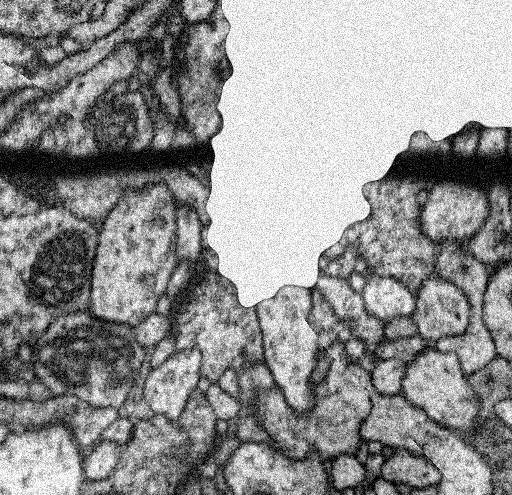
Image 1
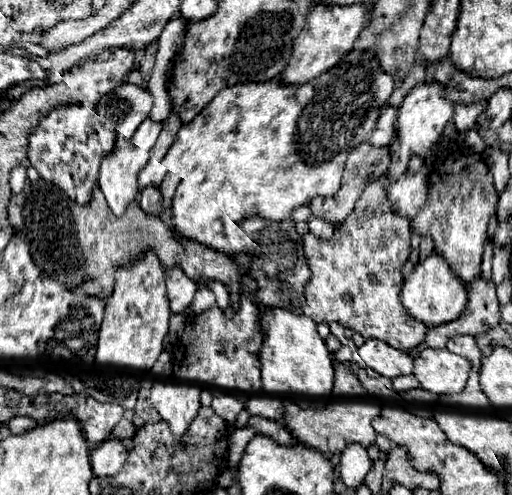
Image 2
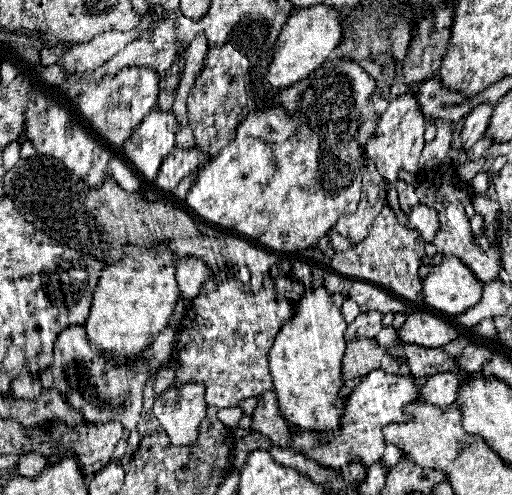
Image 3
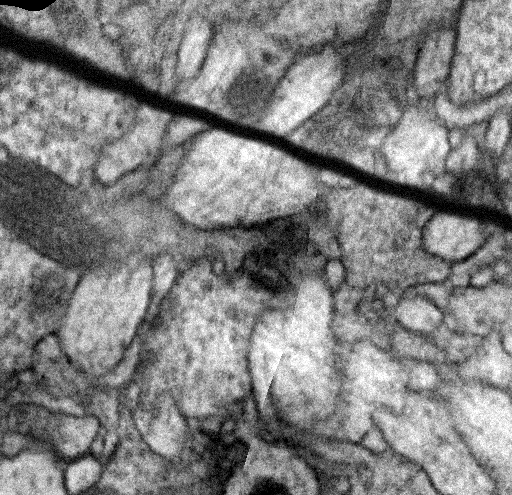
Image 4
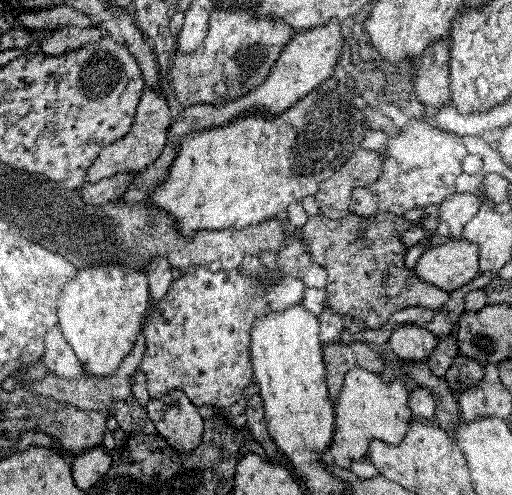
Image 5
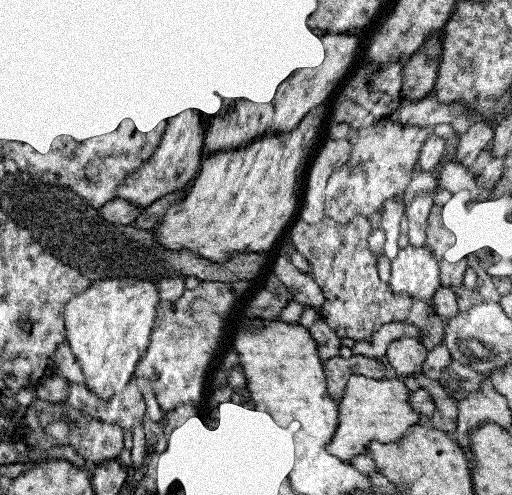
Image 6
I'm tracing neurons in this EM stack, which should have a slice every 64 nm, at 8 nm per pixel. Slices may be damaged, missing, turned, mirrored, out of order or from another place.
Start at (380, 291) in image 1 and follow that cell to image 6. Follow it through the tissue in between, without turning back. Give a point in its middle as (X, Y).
(406, 356)

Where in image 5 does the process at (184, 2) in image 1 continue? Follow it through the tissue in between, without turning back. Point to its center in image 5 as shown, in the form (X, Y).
(195, 29)

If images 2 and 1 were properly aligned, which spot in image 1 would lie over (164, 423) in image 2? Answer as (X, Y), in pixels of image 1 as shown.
(158, 419)

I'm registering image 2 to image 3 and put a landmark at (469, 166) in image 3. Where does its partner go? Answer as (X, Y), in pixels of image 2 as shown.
(495, 157)

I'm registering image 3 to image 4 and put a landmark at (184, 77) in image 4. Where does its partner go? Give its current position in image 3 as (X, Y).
(210, 54)

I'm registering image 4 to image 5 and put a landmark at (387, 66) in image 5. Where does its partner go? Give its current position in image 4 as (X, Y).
(388, 61)

